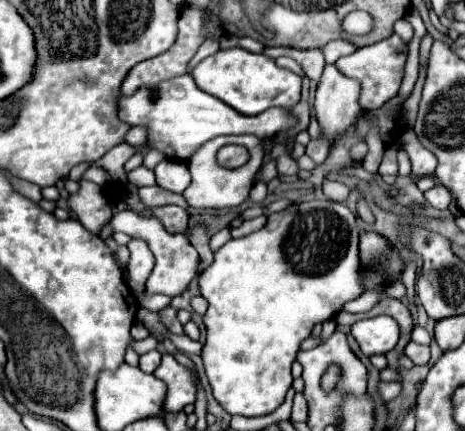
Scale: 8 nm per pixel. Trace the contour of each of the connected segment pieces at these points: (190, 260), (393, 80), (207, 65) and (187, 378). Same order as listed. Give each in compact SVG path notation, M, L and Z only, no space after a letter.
M131 209L123 211L123 213L117 213L111 219L111 225L113 225L113 231L121 231L121 233L127 233L131 237L143 239L149 245L149 249L153 251L155 269L153 269L151 277L147 279L147 293L171 295L174 287L174 296L178 296L187 289L190 282L193 281L193 277L197 275L197 271L199 271L199 255L191 247L191 243L185 237L185 233L169 233L157 217L143 217L143 215L137 215Z
M393 33L385 41L379 41L379 43L367 45L367 47L359 47L355 53L337 59L335 65L347 77L361 81L361 93L377 93L381 97L381 105L383 105L385 101L389 101L391 97L397 95L397 91L401 87L401 79L403 79L405 61L407 61L407 43L397 33Z
M241 47L235 49L219 49L215 55L203 59L193 71L191 77L195 79L197 87L205 93L225 101L229 107L243 115L259 115L269 107L285 107L293 109L301 97L301 77L289 69L277 67L275 59L251 53Z
M163 355L163 361L153 375L167 385L167 393L163 401L165 413L175 413L181 411L187 403L195 403L193 375L187 367L179 365L173 355Z

